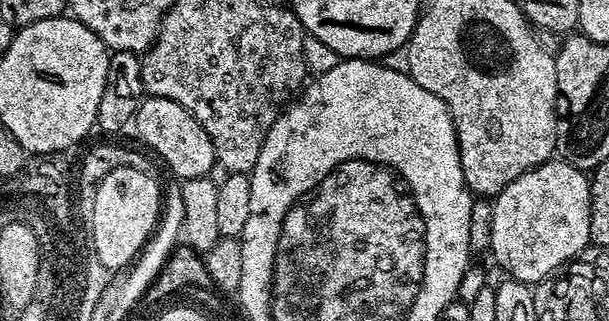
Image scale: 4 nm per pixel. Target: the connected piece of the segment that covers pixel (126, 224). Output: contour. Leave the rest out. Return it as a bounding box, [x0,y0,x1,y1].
[93,166,161,270]

